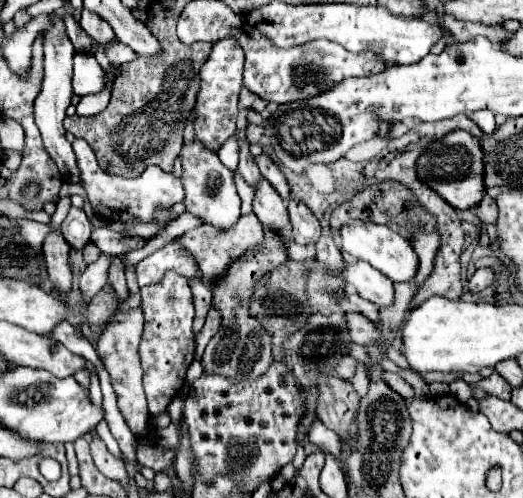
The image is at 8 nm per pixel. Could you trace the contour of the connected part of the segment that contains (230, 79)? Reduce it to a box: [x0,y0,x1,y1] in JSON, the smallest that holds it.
[195,37,243,151]

